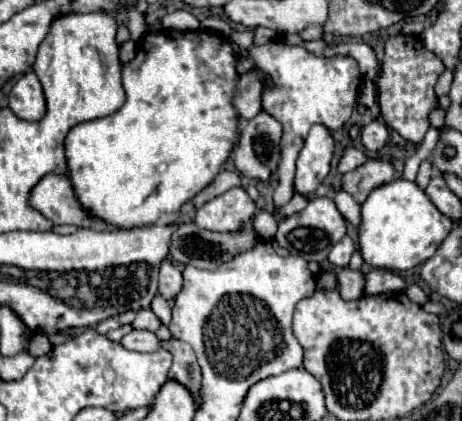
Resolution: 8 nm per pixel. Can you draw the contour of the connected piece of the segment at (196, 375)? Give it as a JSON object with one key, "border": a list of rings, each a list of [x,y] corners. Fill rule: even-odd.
{"border":[[[177,338],[163,340],[163,348],[173,354],[173,366],[169,370],[169,378],[187,386],[191,390],[191,394],[195,396],[195,400],[199,402],[201,370],[199,370],[199,364],[195,360],[195,352],[191,350],[191,346],[187,346],[185,342],[181,342]]]}

